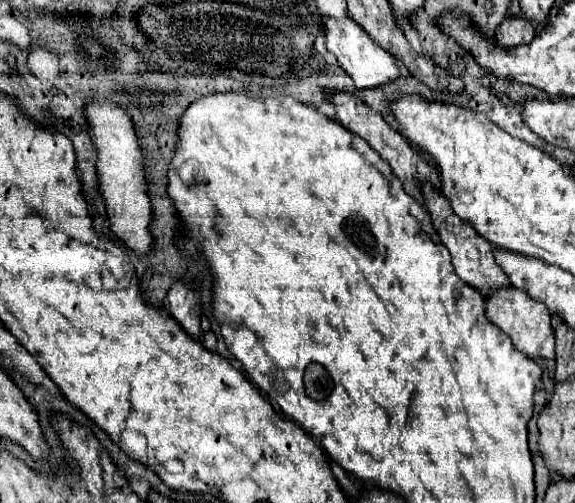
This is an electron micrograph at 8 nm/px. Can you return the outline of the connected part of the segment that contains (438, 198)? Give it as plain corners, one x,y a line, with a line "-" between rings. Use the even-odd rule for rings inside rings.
423,184
423,196
425,196
425,208
429,210
431,220
433,220
433,228
437,228
441,242
447,246
447,250
453,258
453,268
455,268
457,276
463,282
467,282
469,286
477,288
483,296
489,296
495,288
511,286
509,276
505,276
505,272
501,272
499,264
495,262
493,246
487,240
481,240
481,236
477,236
477,232
473,232
471,224
465,224
465,220
461,220
457,214
453,214
449,200
445,200
445,196
439,194
431,184

